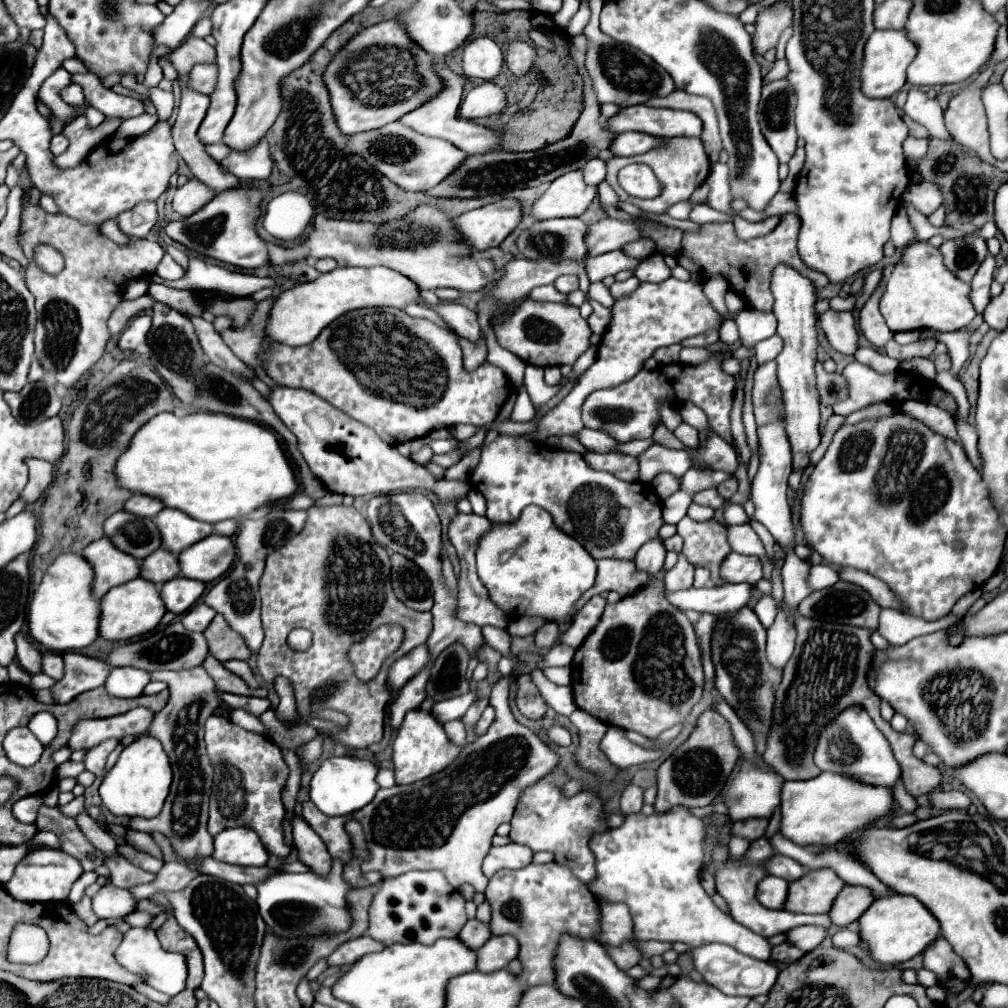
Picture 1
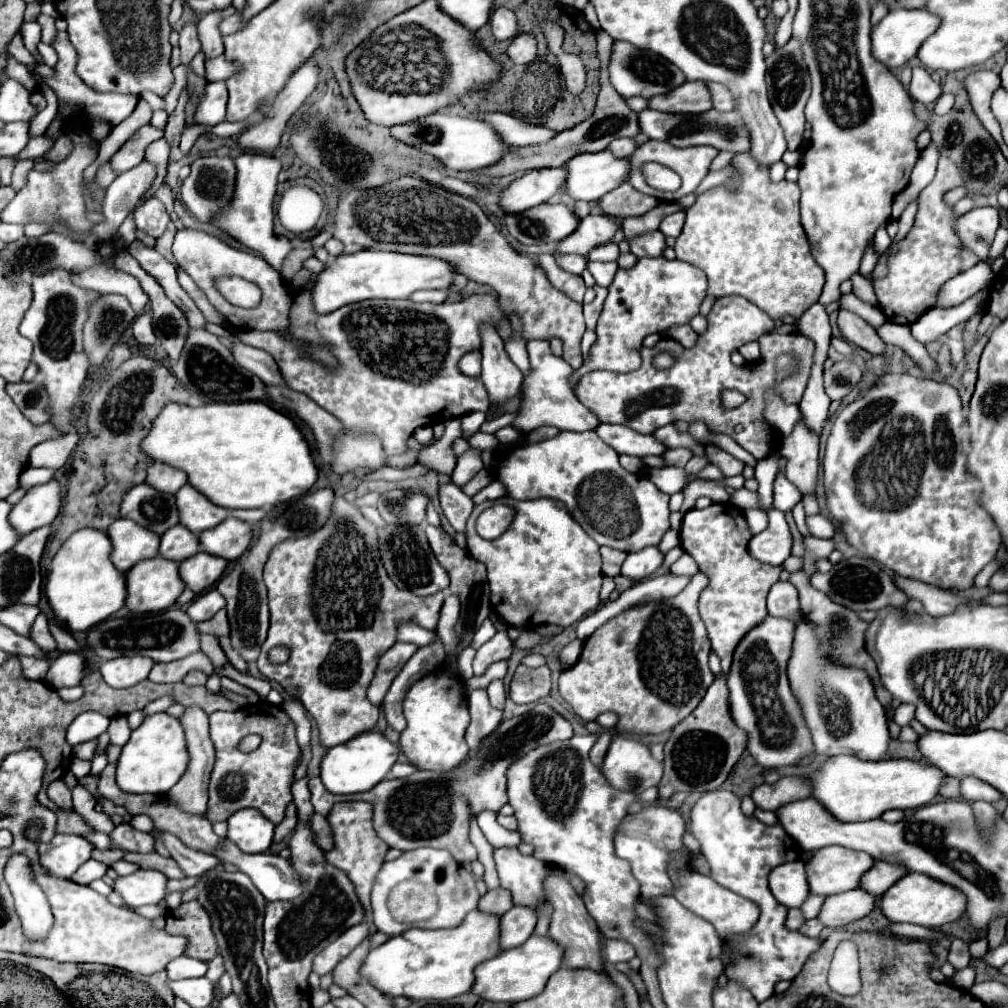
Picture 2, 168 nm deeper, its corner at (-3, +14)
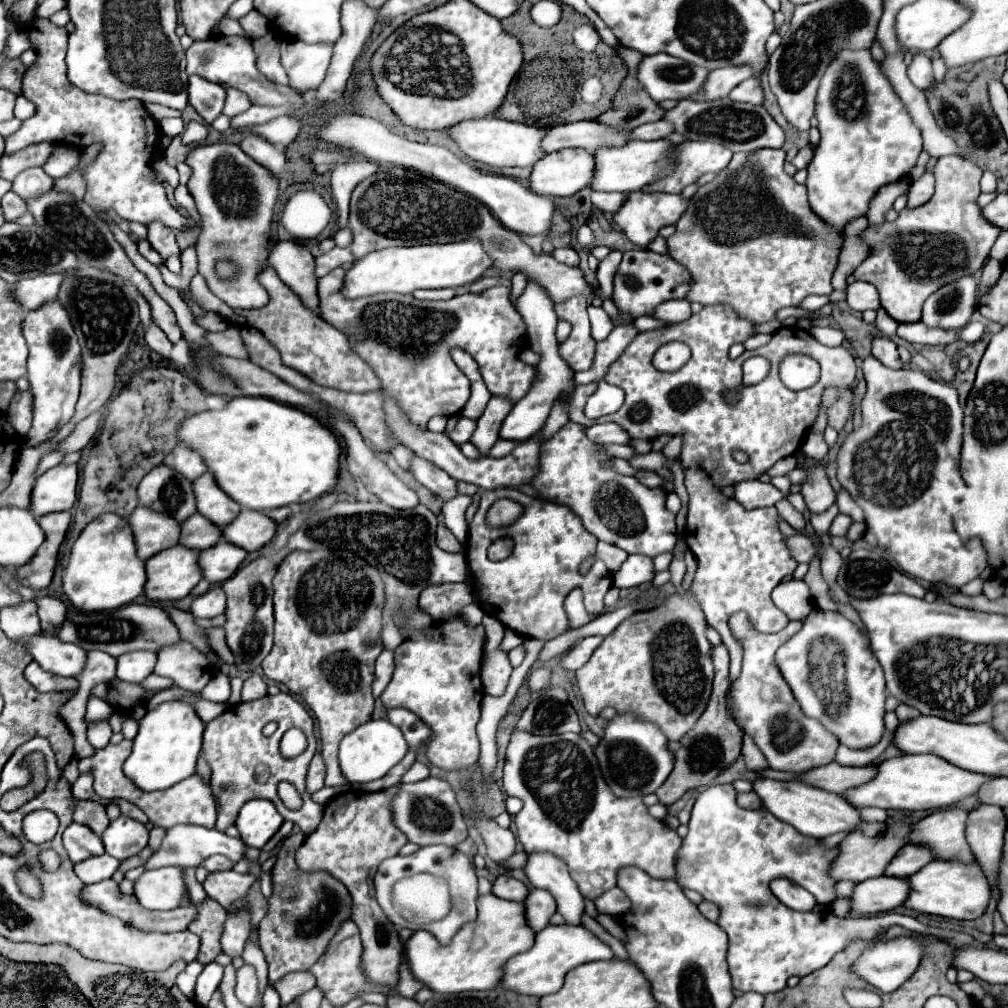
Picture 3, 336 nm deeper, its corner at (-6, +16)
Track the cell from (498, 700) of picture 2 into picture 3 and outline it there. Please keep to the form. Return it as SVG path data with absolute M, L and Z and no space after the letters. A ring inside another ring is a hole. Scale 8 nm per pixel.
M484 616L482 624L486 628L486 646L484 646L486 660L482 664L482 686L486 694L502 696L508 686L508 678L512 674L508 652L500 650L500 642L504 638L504 626L490 616Z

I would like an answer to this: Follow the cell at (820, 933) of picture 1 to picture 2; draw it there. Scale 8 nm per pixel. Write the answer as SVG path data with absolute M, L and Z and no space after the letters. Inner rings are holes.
M859 888L847 890L843 894L827 896L817 920L829 928L845 926L845 924L855 922L855 920L863 918L865 914L869 914L875 908L875 904L877 904L877 898L873 898L871 894L867 894L863 890L859 890Z

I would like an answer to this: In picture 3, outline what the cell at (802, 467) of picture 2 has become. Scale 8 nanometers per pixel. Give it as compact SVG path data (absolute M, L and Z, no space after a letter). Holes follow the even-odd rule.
M810 468L808 480L802 484L802 496L810 512L820 514L836 502L836 492L832 490L822 468Z

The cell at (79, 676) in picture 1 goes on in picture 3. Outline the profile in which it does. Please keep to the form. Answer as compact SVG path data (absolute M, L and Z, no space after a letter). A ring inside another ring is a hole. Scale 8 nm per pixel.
M38 596L38 598L34 598L34 602L38 606L38 618L40 618L42 630L58 634L58 630L62 626L62 620L66 616L64 602L60 602L56 598L50 598L50 596Z

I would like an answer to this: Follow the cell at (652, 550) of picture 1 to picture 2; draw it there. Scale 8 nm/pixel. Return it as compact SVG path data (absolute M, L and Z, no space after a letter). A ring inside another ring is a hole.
M647 546L639 552L631 552L627 556L627 560L621 566L621 574L637 580L637 578L647 578L653 572L659 570L659 566L663 564L663 552L657 546Z

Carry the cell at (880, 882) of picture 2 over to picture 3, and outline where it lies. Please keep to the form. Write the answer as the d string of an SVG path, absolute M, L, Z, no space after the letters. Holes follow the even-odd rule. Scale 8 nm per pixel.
M906 844L894 860L888 864L886 874L898 874L898 876L912 876L920 868L924 868L930 860L934 860L934 854L930 846L926 844Z

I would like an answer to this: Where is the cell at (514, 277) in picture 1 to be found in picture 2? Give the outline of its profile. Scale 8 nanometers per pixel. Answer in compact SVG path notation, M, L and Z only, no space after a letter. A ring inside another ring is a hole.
M589 214L581 220L579 228L567 236L565 240L561 240L555 246L553 256L563 256L563 254L579 254L579 256L587 256L593 248L613 240L615 232L619 230L619 220L609 216L609 214Z

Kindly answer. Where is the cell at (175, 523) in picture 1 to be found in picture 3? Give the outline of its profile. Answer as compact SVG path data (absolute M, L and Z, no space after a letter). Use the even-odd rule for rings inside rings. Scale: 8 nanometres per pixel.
M206 472L194 480L194 494L198 496L198 512L202 512L220 528L228 526L242 510L238 502L234 502L226 492L222 492L222 488L218 488L212 472Z

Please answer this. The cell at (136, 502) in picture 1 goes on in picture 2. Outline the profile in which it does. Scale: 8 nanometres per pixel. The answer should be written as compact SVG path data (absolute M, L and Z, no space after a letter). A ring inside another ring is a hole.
M155 462L147 470L147 478L145 478L145 484L149 484L151 488L155 488L159 492L165 492L165 494L175 494L179 490L179 486L183 486L185 482L187 482L187 476L181 470L163 466L161 462Z

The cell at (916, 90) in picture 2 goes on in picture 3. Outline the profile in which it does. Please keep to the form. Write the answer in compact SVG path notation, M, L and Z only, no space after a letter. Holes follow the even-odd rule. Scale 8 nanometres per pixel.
M914 54L912 62L908 64L908 78L912 80L914 86L918 86L926 92L926 88L930 88L930 84L934 84L930 58L924 54Z

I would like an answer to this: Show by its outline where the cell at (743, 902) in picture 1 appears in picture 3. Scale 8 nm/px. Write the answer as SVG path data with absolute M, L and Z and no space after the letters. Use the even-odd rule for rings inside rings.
M720 784L720 786L710 786L700 796L696 798L696 804L692 808L692 818L688 824L688 834L682 840L682 846L678 850L678 860L676 860L676 882L682 888L696 890L704 900L716 904L720 908L720 916L716 924L728 934L730 946L728 946L728 966L732 974L734 988L740 992L780 992L786 988L786 980L790 976L806 976L810 972L816 972L824 968L834 954L842 952L850 942L862 940L870 942L876 936L884 934L890 926L898 924L910 932L918 932L924 936L934 936L934 938L946 938L952 944L974 944L982 946L976 942L972 936L962 934L962 932L952 932L952 930L940 930L926 926L918 922L916 918L902 916L896 912L886 912L886 914L874 914L874 916L856 916L856 918L838 918L832 912L796 912L792 908L786 908L768 888L768 884L776 878L787 878L807 889L810 893L824 893L824 896L836 896L836 880L830 876L832 864L838 856L838 846L828 848L816 838L808 838L800 834L796 828L790 824L778 820L772 816L766 808L760 810L746 810L736 804L736 790L732 784Z

